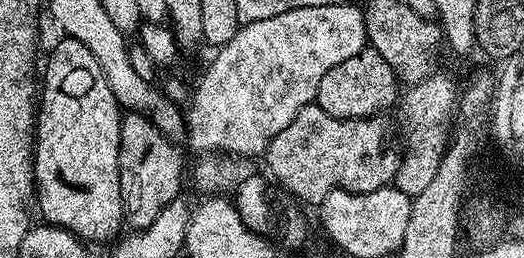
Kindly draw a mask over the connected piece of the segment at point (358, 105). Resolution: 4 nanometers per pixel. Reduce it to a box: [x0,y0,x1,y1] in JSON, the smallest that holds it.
[315,46,399,120]

